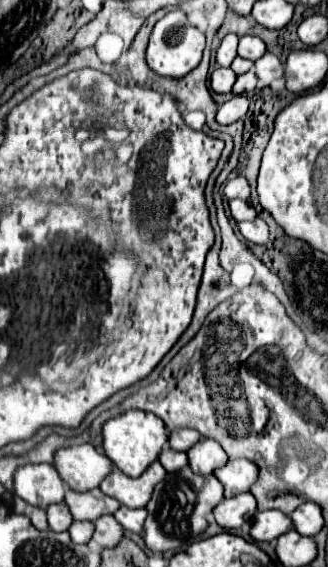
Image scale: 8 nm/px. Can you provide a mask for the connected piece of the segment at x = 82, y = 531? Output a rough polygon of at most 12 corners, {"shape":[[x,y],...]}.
{"shape":[[73,521],[69,535],[73,543],[87,543],[95,525]]}

